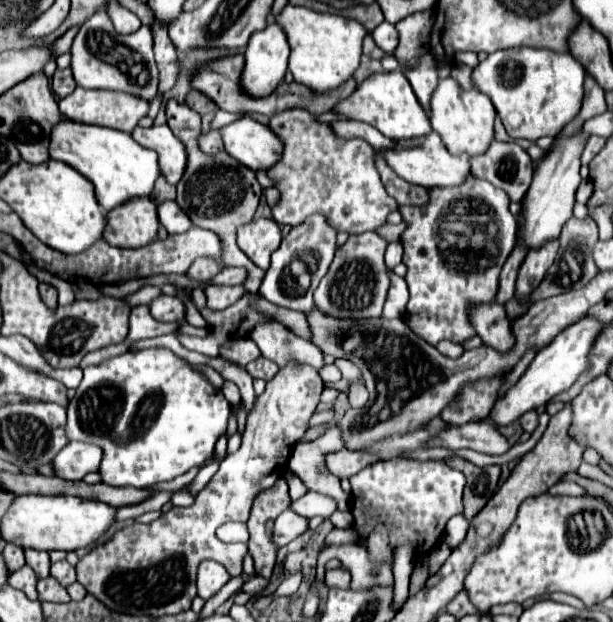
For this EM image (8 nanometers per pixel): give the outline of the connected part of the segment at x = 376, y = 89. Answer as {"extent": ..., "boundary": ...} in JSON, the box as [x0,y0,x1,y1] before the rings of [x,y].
{"extent":[336,70,430,140],"boundary":[[[394,70],[390,74],[384,72],[384,74],[368,76],[354,90],[354,96],[350,96],[350,100],[344,100],[342,104],[338,104],[336,112],[346,114],[352,120],[366,122],[392,140],[412,140],[412,138],[422,138],[422,136],[430,134],[426,110],[422,108],[422,104],[414,96],[406,76],[402,76],[400,70]]]}

